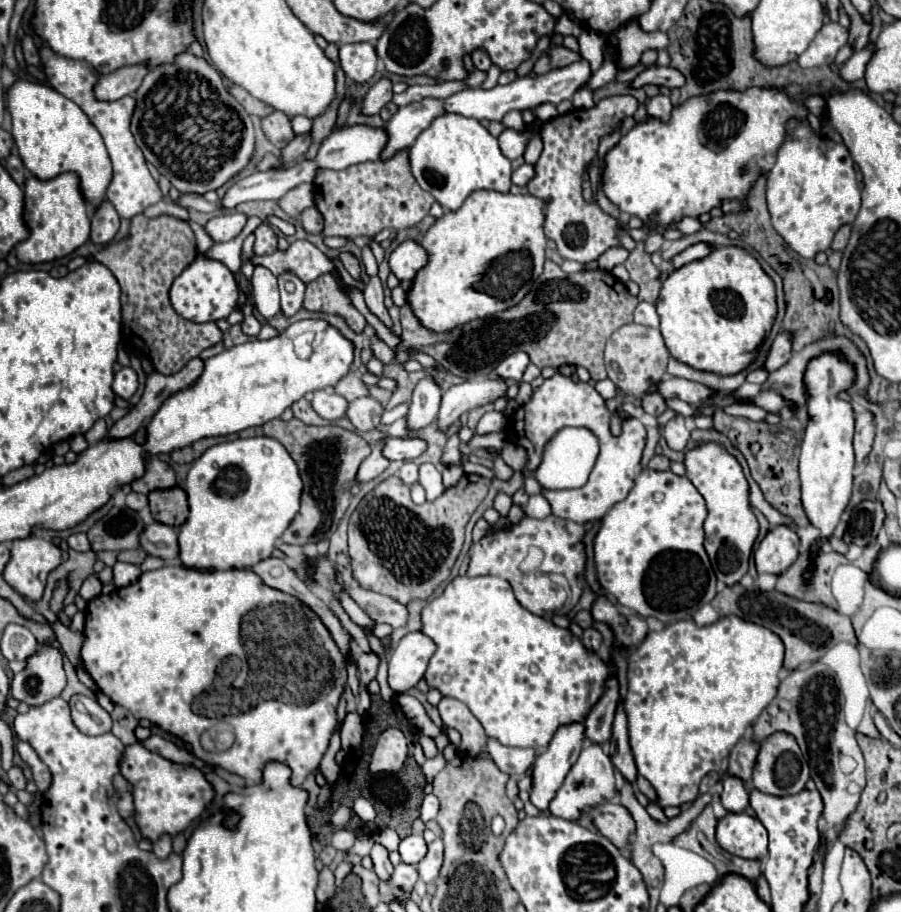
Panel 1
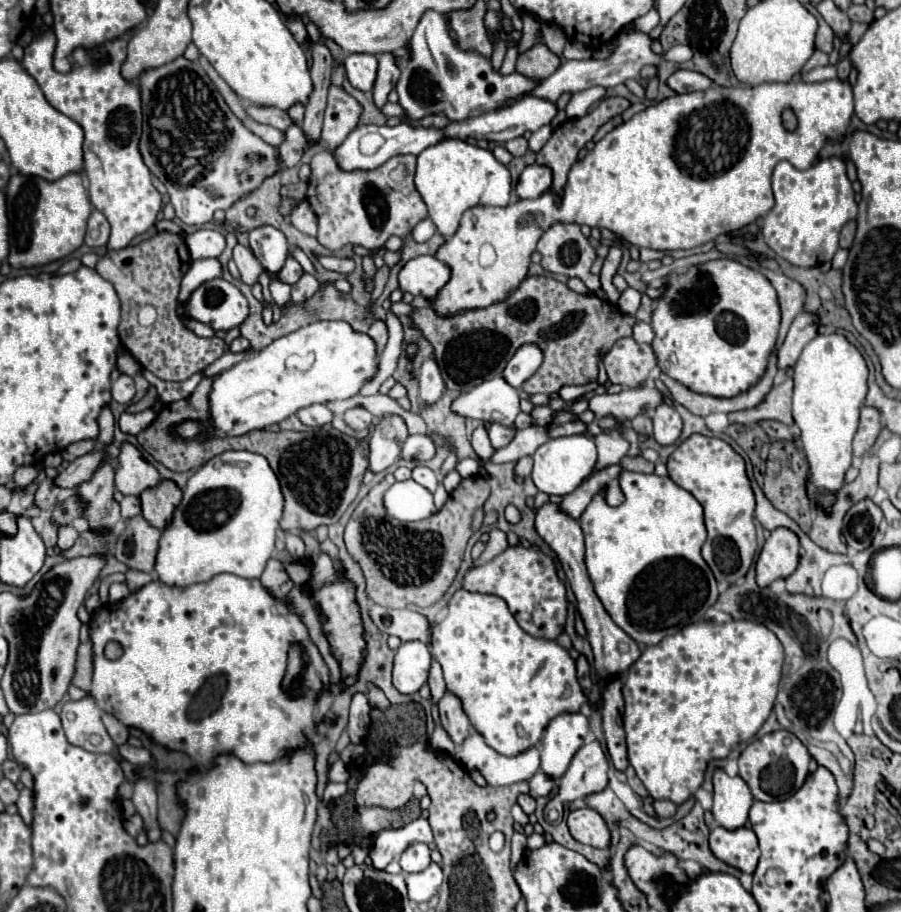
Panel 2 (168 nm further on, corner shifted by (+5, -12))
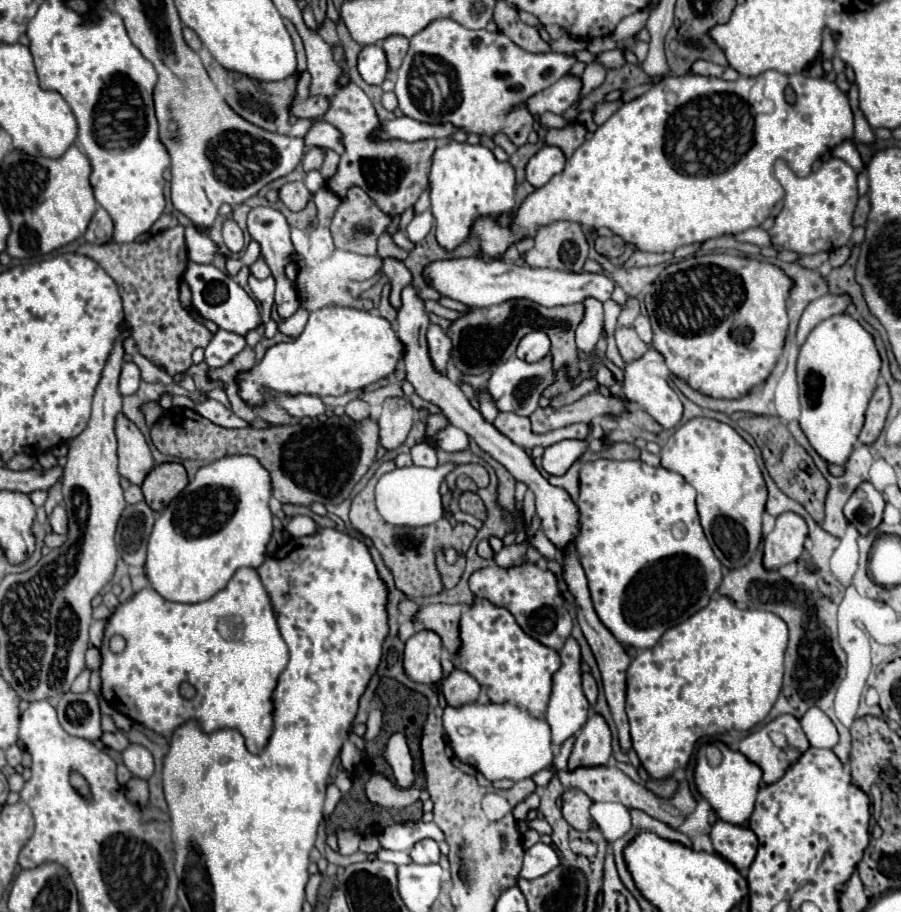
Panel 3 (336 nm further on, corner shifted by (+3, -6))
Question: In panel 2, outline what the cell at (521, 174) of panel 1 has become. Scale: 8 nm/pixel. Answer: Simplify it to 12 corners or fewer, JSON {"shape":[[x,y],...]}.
{"shape":[[526,166],[516,184],[520,198],[538,198],[552,186],[548,166]]}

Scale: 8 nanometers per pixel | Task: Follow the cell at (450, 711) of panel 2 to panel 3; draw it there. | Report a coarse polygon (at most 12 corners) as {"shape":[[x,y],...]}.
{"shape":[[462,670],[442,684],[446,704],[474,704],[480,684]]}

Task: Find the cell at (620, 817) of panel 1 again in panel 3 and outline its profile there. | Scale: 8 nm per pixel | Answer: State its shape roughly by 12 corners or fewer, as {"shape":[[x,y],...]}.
{"shape":[[580,790],[562,794],[564,820],[576,830],[592,828],[592,800]]}

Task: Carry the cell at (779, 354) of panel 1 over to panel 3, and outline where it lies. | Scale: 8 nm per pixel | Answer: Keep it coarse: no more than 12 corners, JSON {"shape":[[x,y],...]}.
{"shape":[[848,296],[812,300],[802,312],[796,330],[796,344],[808,338],[808,332],[822,320],[842,314]]}

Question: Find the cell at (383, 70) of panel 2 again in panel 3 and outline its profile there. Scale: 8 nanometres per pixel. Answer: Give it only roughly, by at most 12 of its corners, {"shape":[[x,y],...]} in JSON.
{"shape":[[390,36],[382,42],[388,68],[398,70],[406,52],[404,36]]}

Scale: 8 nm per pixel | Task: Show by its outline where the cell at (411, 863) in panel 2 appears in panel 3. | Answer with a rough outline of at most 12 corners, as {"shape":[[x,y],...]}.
{"shape":[[426,838],[414,844],[410,858],[416,864],[438,862],[440,848]]}

